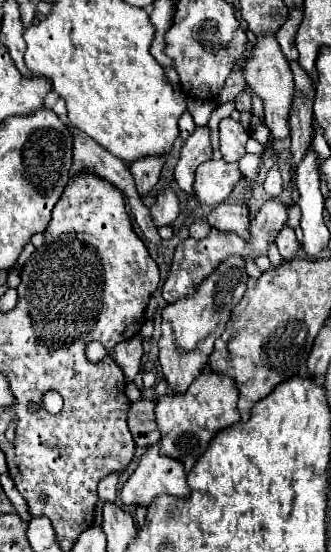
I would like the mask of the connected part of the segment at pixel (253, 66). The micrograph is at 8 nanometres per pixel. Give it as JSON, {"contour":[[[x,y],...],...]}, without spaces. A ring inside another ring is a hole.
{"contour":[[[264,36],[256,40],[256,48],[246,64],[246,84],[264,102],[264,124],[270,128],[274,140],[284,140],[290,136],[290,110],[294,100],[294,80],[288,60],[284,58],[274,36]]]}

